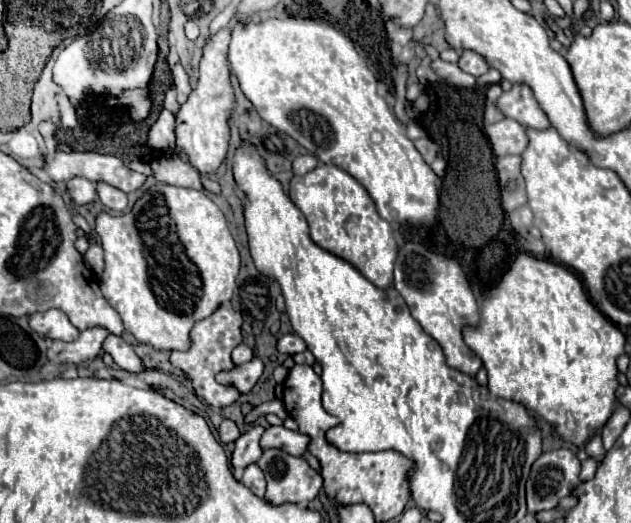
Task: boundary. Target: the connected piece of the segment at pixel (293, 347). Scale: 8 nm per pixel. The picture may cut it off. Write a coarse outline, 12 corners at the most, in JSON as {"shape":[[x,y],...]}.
{"shape":[[289,333],[279,339],[277,349],[285,355],[305,351],[305,341]]}

